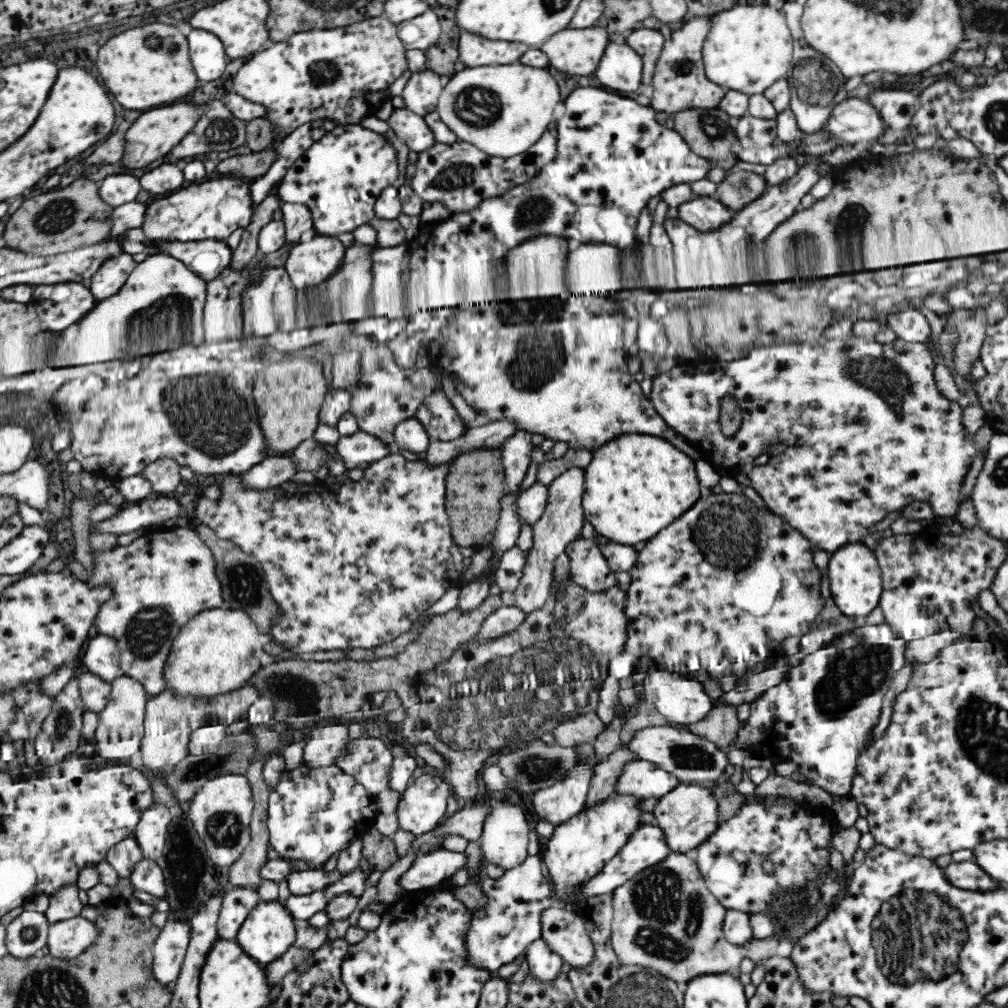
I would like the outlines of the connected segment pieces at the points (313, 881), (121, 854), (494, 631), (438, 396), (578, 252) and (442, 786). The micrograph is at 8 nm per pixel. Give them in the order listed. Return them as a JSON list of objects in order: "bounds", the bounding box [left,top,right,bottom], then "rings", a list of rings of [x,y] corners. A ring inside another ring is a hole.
[{"bounds":[286,869,342,895],"rings":[[[308,869],[303,871],[292,871],[286,880],[292,895],[305,895],[314,891],[320,891],[324,886],[334,884],[342,878],[342,873],[334,869],[325,872],[321,869]]]},{"bounds":[106,833,143,879],"rings":[[[134,833],[131,834],[131,837],[117,842],[106,854],[106,861],[116,869],[119,878],[130,879],[132,870],[143,859],[143,851],[140,845],[138,845]]]},{"bounds":[476,605,526,640],"rings":[[[502,605],[482,623],[476,639],[492,640],[510,634],[524,622],[526,613],[514,605]]]},{"bounds":[414,391,466,441],"rings":[[[434,391],[420,404],[414,416],[434,441],[449,441],[460,438],[466,425],[454,405],[442,391]]]},{"bounds":[565,243,625,297],"rings":[[[604,243],[574,244],[566,262],[565,280],[568,288],[576,288],[580,295],[598,295],[610,297],[608,294],[622,288],[625,282],[625,270],[622,268],[622,250]]]},{"bounds":[396,774,453,834],"rings":[[[424,774],[402,792],[396,815],[402,830],[424,834],[434,830],[445,818],[446,801],[453,794],[445,778]]]}]

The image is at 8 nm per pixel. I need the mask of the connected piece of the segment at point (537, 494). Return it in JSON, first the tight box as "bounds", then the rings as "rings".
{"bounds":[515,483,549,526],"rings":[[[534,483],[516,498],[515,506],[519,519],[529,526],[533,526],[542,518],[549,495],[549,485]]]}

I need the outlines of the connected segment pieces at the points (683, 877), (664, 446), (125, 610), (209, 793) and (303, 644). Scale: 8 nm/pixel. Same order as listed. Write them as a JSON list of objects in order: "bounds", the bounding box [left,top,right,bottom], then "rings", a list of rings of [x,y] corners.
[{"bounds":[611,852,780,982],"rings":[[[671,852],[671,854],[662,862],[658,862],[653,866],[646,867],[644,870],[637,872],[630,880],[627,880],[622,886],[619,886],[612,892],[613,899],[613,917],[611,922],[611,944],[613,949],[620,959],[621,963],[625,965],[640,965],[646,968],[654,969],[660,972],[660,974],[672,979],[676,982],[690,982],[693,978],[704,976],[705,974],[722,974],[732,972],[733,969],[737,969],[740,966],[740,962],[744,958],[750,958],[754,963],[762,960],[764,961],[771,956],[778,954],[778,946],[780,946],[780,939],[774,939],[774,937],[767,937],[764,939],[754,939],[747,946],[736,946],[726,940],[724,931],[722,930],[722,922],[724,922],[724,914],[726,914],[727,908],[720,904],[720,901],[710,892],[708,885],[705,883],[702,873],[697,866],[694,858],[690,854]]]},{"bounds":[581,433,700,546],"rings":[[[628,433],[599,446],[595,449],[592,460],[584,469],[584,476],[585,490],[581,503],[583,506],[585,521],[588,521],[594,527],[595,532],[600,536],[605,536],[609,541],[628,546],[638,544],[638,542],[642,542],[642,540],[649,541],[650,538],[654,538],[654,536],[656,536],[664,526],[668,526],[668,524],[672,524],[676,518],[680,518],[680,514],[684,514],[686,510],[690,510],[690,508],[694,506],[694,502],[700,498],[700,482],[698,482],[698,478],[696,478],[694,460],[692,460],[690,456],[686,456],[684,452],[680,452],[676,446],[672,446],[670,442],[666,442],[663,438],[656,438],[656,436],[650,436],[647,434]]]},{"bounds":[87,525,225,697],"rings":[[[177,525],[168,530],[149,529],[145,536],[126,546],[95,552],[93,561],[94,566],[89,573],[87,585],[92,588],[107,586],[112,591],[112,596],[99,604],[99,611],[95,616],[96,630],[98,634],[110,636],[117,642],[122,674],[142,683],[150,697],[156,696],[166,689],[164,666],[180,629],[199,612],[225,606],[212,551],[194,529]]]},{"bounds":[188,774,254,870],"rings":[[[227,774],[202,784],[198,794],[189,802],[188,816],[212,863],[226,870],[242,856],[251,839],[249,826],[254,807],[252,787],[245,775]]]},{"bounds":[193,452,464,657],"rings":[[[399,452],[385,456],[376,462],[370,463],[364,470],[363,477],[358,481],[341,483],[330,489],[316,483],[303,483],[286,481],[278,486],[266,489],[250,489],[242,483],[240,474],[226,473],[221,483],[221,496],[218,500],[208,499],[199,494],[193,502],[195,515],[203,525],[212,528],[218,537],[225,541],[231,541],[240,547],[246,554],[252,555],[262,565],[265,572],[265,581],[268,585],[271,597],[276,601],[279,613],[277,623],[269,628],[269,636],[274,642],[279,642],[287,652],[310,657],[314,652],[328,652],[328,650],[343,650],[351,648],[374,648],[385,642],[398,638],[400,634],[410,632],[414,622],[420,618],[424,610],[428,610],[432,604],[448,590],[448,588],[460,586],[464,568],[464,556],[452,538],[451,525],[448,513],[446,513],[445,484],[449,462],[438,466],[427,466],[421,460],[410,461],[402,457]]]}]

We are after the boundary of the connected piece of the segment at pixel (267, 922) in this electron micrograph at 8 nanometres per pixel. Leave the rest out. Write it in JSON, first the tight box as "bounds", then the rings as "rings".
{"bounds":[236,900,297,966],"rings":[[[261,900],[260,904],[257,904],[243,920],[236,941],[250,958],[263,966],[280,958],[288,948],[295,944],[296,923],[297,921],[292,918],[285,905],[278,900],[274,902]]]}

